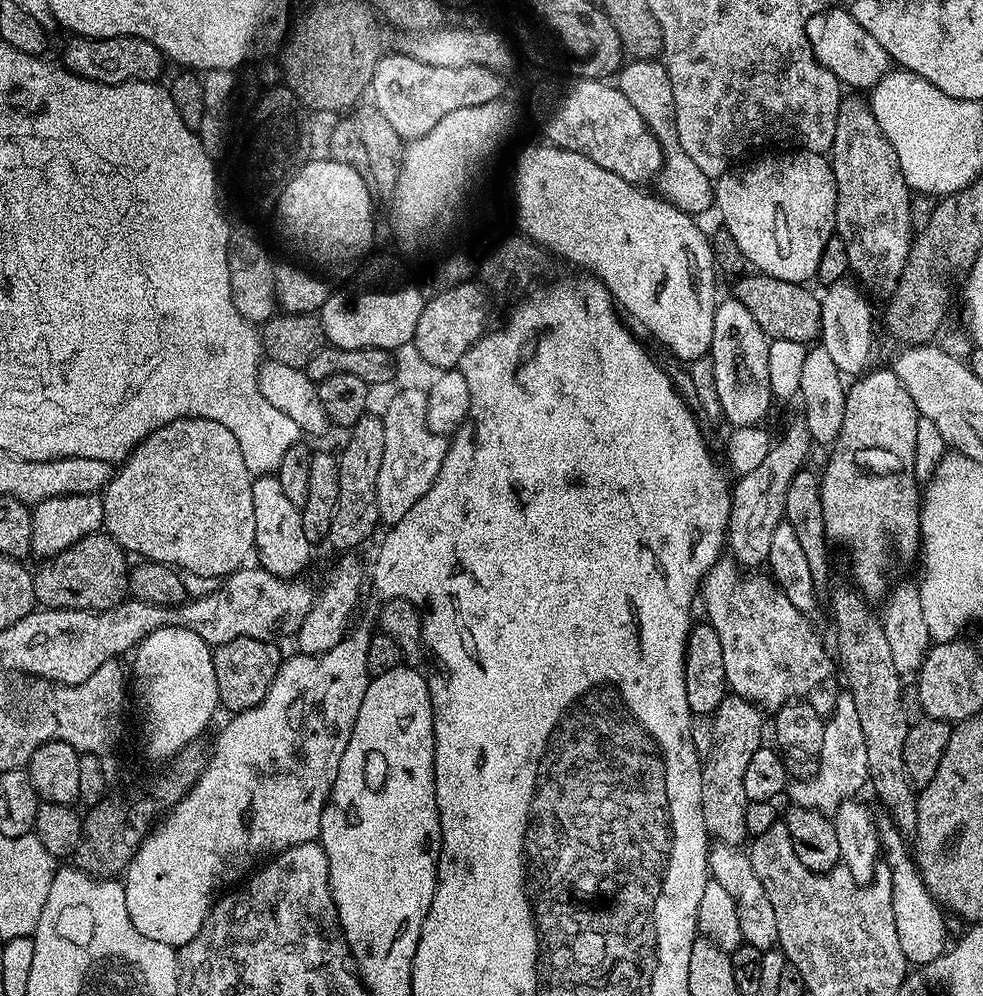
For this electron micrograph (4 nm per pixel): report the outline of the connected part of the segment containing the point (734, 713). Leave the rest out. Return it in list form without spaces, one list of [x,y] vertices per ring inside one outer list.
[[[729,694],[718,706],[718,710],[712,716],[714,726],[714,750],[703,757],[700,773],[702,774],[702,818],[708,827],[708,835],[719,838],[725,844],[743,845],[748,836],[746,830],[746,814],[744,808],[749,800],[746,798],[746,762],[754,755],[754,750],[762,746],[760,731],[764,728],[765,713],[757,705],[751,704],[746,698]]]

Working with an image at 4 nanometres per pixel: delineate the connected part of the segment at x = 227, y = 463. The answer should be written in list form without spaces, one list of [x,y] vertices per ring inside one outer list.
[[[182,418],[154,430],[141,444],[136,445],[136,449],[115,469],[112,481],[102,493],[104,501],[104,523],[108,535],[113,536],[122,547],[125,553],[136,558],[153,560],[159,564],[168,564],[170,567],[179,570],[181,573],[189,572],[199,576],[215,576],[217,578],[227,578],[232,573],[245,567],[244,560],[249,555],[253,555],[255,549],[255,524],[254,524],[254,494],[252,493],[252,481],[254,477],[250,470],[246,470],[246,462],[242,458],[242,450],[238,446],[238,438],[230,434],[222,422],[214,422],[206,418]]]

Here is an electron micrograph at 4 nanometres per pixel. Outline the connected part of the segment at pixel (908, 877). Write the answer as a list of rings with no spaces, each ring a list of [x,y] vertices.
[[[895,826],[882,832],[882,863],[892,870],[891,902],[894,909],[894,927],[898,942],[911,965],[930,966],[947,949],[945,913],[942,905],[925,892],[922,878],[917,873],[915,859],[910,858],[910,840]]]

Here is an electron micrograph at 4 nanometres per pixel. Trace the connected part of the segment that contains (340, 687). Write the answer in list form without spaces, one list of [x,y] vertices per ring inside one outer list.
[[[345,635],[338,646],[334,646],[328,652],[323,652],[321,656],[295,654],[296,656],[290,657],[289,660],[287,657],[281,663],[274,682],[266,690],[266,698],[262,698],[258,706],[248,708],[245,712],[235,713],[231,717],[232,721],[217,734],[216,745],[214,743],[211,745],[208,765],[204,767],[203,774],[179,800],[163,813],[162,819],[145,836],[144,841],[140,843],[140,849],[136,851],[134,858],[123,873],[126,910],[130,913],[130,922],[134,922],[134,930],[138,930],[138,934],[146,938],[154,938],[154,942],[166,942],[166,946],[178,950],[200,933],[209,910],[212,909],[212,905],[216,903],[221,893],[231,889],[237,882],[243,881],[257,865],[277,856],[279,852],[284,852],[290,846],[302,846],[311,840],[319,841],[324,806],[328,803],[328,796],[332,793],[334,778],[338,778],[338,766],[342,762],[343,752],[346,751],[346,742],[350,742],[350,734],[358,718],[358,706],[362,706],[364,691],[370,679],[366,666],[366,650],[370,646],[372,636],[352,635]]]

